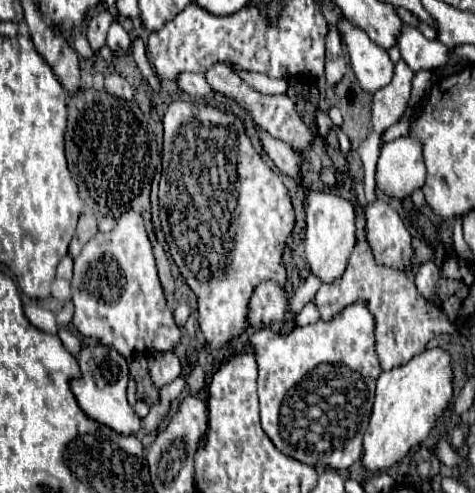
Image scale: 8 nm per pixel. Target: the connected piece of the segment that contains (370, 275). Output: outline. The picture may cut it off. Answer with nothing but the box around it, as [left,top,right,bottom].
[313,182,457,370]

